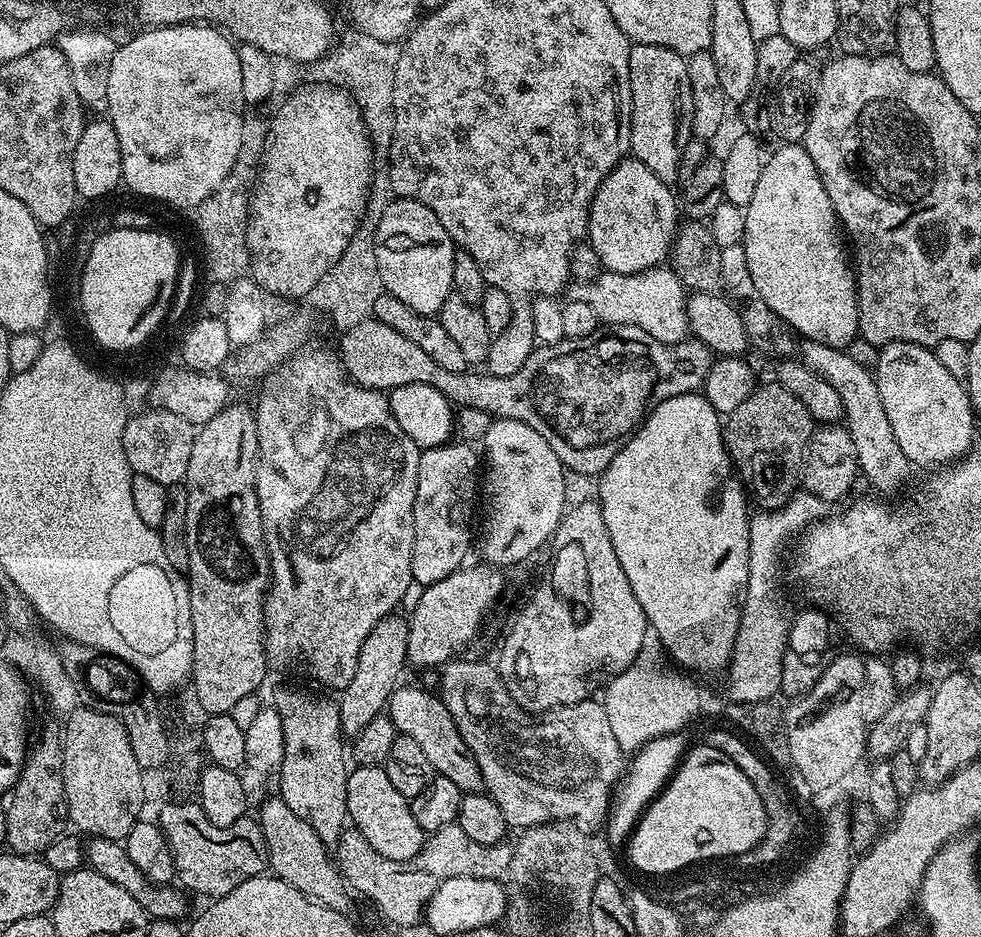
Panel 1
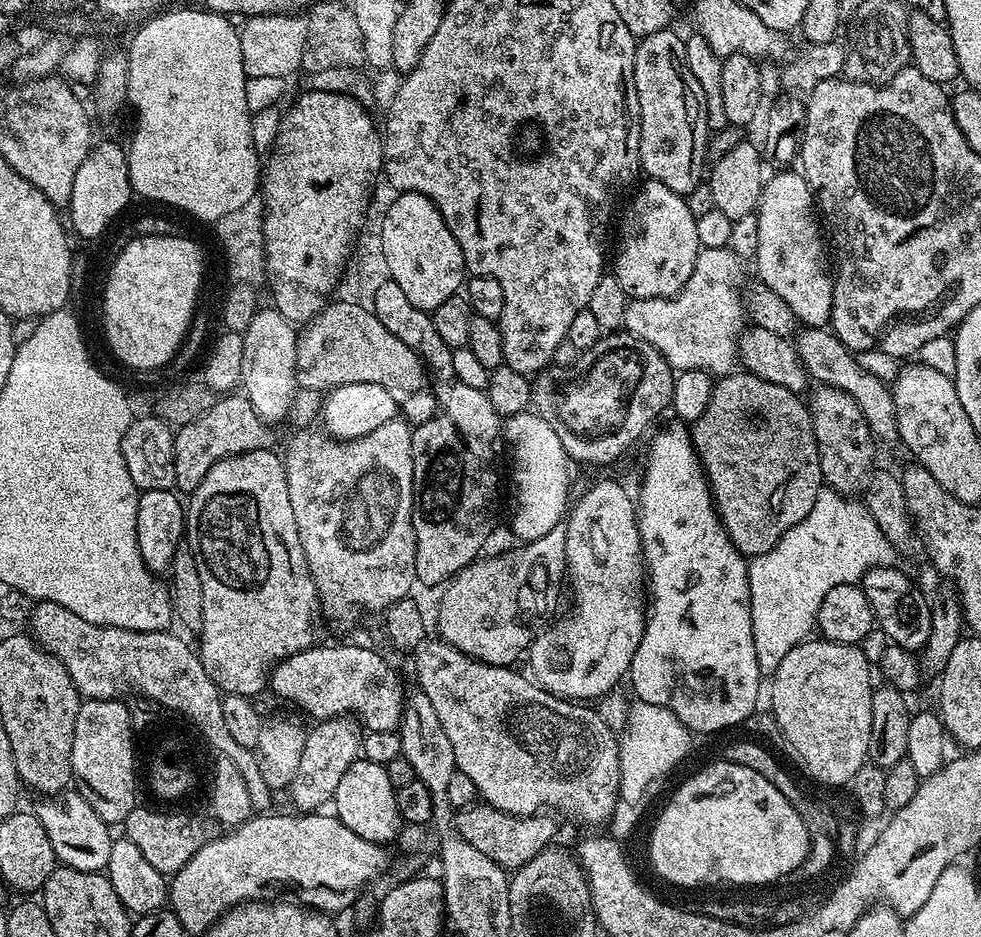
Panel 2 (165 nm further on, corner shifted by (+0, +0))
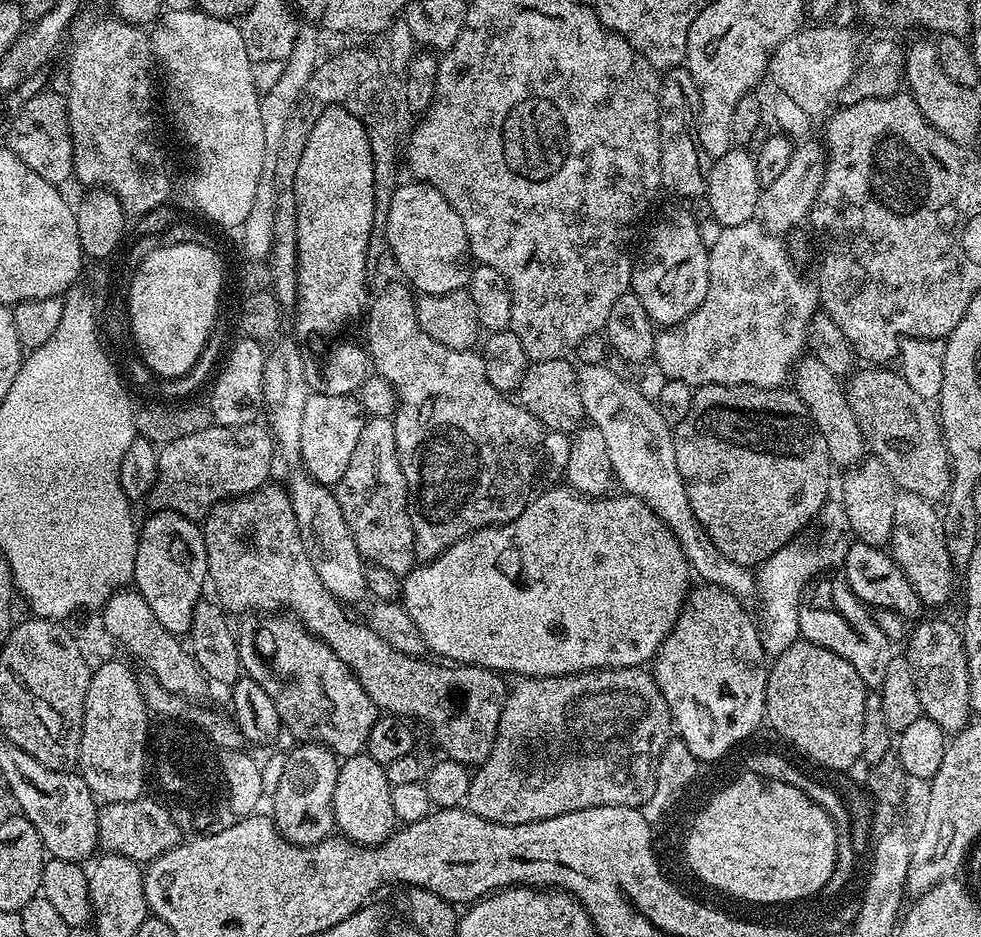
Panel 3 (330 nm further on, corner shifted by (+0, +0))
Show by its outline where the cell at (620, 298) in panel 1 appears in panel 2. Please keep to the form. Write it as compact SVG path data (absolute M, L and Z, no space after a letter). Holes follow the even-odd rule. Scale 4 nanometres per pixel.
M728 246L718 249L701 247L700 253L696 256L694 274L690 274L690 282L686 282L686 286L679 294L670 300L646 298L627 301L623 331L650 342L650 346L654 346L654 350L658 350L658 354L662 354L662 358L666 358L666 362L674 370L681 372L702 370L716 378L731 373L738 364L740 334L746 327L746 304L742 299L742 285L745 283L744 268L746 268L745 261L737 257Z

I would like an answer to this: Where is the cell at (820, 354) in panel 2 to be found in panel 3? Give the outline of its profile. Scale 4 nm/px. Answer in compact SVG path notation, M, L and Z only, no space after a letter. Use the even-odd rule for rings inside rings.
M860 366L847 377L844 393L850 402L850 410L854 410L854 418L858 418L858 426L871 455L890 470L890 478L899 491L920 495L931 502L943 501L952 486L952 466L937 409L924 400L922 394L915 392L899 371L892 369L891 372L890 369L888 366Z

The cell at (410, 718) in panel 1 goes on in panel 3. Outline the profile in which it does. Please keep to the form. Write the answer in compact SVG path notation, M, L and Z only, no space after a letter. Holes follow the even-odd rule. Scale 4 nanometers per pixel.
M275 612L269 613L264 617L261 617L261 620L256 629L254 629L253 624L248 621L251 619L244 618L244 620L239 624L236 630L237 640L239 642L239 656L240 663L243 671L250 677L254 678L262 690L265 690L266 694L269 694L271 701L274 702L275 708L278 710L279 718L281 725L288 729L290 728L291 732L296 736L295 739L298 739L302 742L319 742L325 744L331 752L336 753L337 757L347 758L350 756L357 755L367 745L368 735L370 730L374 726L374 722L378 719L378 709L376 703L369 698L366 694L366 690L362 690L362 686L356 681L356 676L351 672L345 664L342 663L339 658L334 654L334 650L330 650L330 646L323 644L321 640L316 639L310 632L306 631L303 628L303 624L295 616L285 613L285 612Z

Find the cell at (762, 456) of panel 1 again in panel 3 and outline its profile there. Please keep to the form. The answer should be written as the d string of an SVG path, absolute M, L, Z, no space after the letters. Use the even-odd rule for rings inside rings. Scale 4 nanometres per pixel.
M703 384L695 389L690 402L690 410L686 418L682 418L680 424L675 425L672 433L674 444L674 458L677 459L678 474L685 484L686 497L692 507L698 522L706 530L714 542L714 546L728 559L738 564L747 566L760 566L764 561L770 559L782 547L786 547L797 539L800 528L804 528L812 519L821 515L822 509L830 500L828 487L832 484L832 472L834 465L830 454L826 450L826 438L816 429L816 422L806 410L795 391L784 392L783 387L760 388L757 384Z

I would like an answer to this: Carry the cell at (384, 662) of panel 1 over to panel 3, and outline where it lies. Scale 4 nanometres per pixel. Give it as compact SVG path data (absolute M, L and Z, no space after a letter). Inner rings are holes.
M300 742L296 746L280 768L280 777L276 780L276 793L272 796L271 815L276 827L292 843L316 844L334 828L334 786L338 780L341 761L325 744ZM308 816L316 816L316 825L313 828L304 824Z

